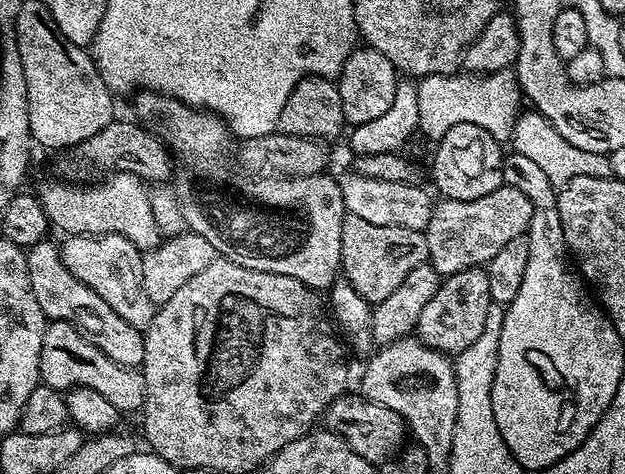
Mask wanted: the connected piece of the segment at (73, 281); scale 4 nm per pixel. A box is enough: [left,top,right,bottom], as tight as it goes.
[26,240,145,367]

